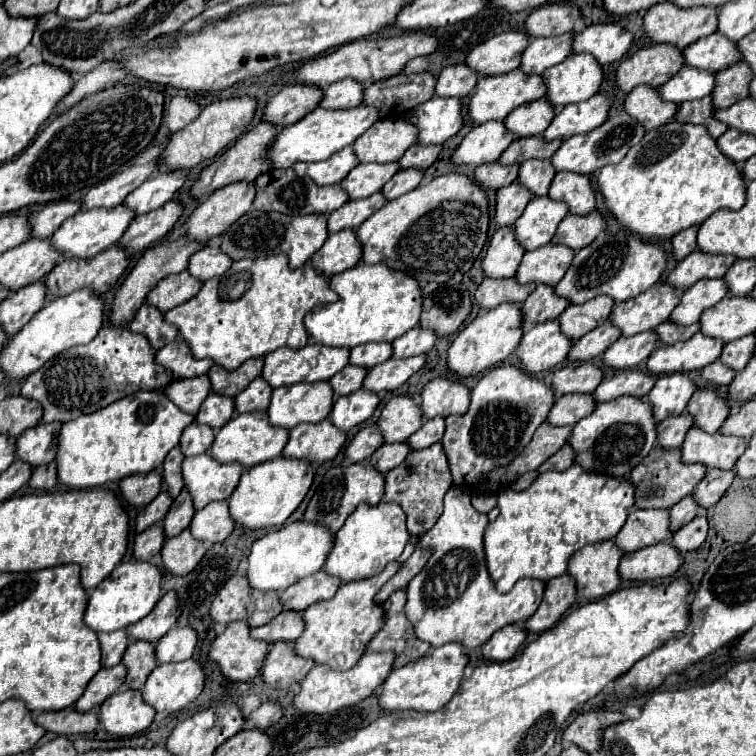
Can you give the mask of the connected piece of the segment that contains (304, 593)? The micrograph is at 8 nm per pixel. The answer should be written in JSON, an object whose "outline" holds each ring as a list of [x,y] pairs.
{"outline":[[[319,570],[311,578],[295,582],[287,590],[283,590],[279,594],[279,600],[285,608],[289,608],[293,612],[303,612],[305,608],[309,608],[315,602],[333,598],[339,584],[341,582],[333,582],[333,578],[325,578],[325,574],[321,574],[321,570]]]}

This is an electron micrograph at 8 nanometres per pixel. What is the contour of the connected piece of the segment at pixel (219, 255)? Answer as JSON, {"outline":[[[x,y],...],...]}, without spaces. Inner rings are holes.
{"outline":[[[203,246],[201,250],[197,250],[191,258],[189,258],[189,266],[187,266],[187,272],[205,282],[205,280],[211,280],[211,278],[217,278],[217,276],[223,276],[229,266],[233,262],[229,258],[225,258],[225,254],[221,252],[219,246]]]}

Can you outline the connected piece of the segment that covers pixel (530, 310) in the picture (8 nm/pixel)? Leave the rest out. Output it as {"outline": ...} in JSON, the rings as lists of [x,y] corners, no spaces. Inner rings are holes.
{"outline":[[[537,286],[529,294],[529,298],[521,304],[523,326],[555,320],[567,306],[569,306],[569,302],[565,302],[565,298],[563,300],[557,298],[557,294],[553,294],[551,286]]]}

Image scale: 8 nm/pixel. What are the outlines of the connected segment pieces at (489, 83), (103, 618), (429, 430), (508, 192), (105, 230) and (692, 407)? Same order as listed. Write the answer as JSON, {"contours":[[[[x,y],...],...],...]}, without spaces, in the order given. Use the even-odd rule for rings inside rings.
{"contours":[[[[513,70],[503,76],[489,76],[489,78],[479,78],[477,86],[469,98],[467,104],[467,114],[475,126],[485,124],[489,120],[503,120],[513,108],[539,100],[545,96],[545,86],[541,86],[541,76],[529,76],[521,74],[521,70]]],[[[123,562],[89,596],[85,624],[95,632],[115,632],[145,618],[161,598],[161,572],[149,562]]],[[[433,418],[433,420],[427,420],[409,440],[409,448],[411,450],[423,450],[435,442],[441,440],[441,434],[445,432],[445,418]]],[[[517,182],[497,190],[497,194],[495,194],[495,224],[499,228],[513,224],[521,216],[521,210],[525,210],[529,200],[531,200],[531,194]]],[[[115,206],[111,210],[79,210],[75,216],[67,218],[61,228],[49,238],[49,244],[63,256],[63,258],[93,258],[95,254],[111,248],[117,238],[125,232],[131,218],[135,214],[125,206]]],[[[703,388],[691,396],[687,404],[687,414],[693,418],[695,428],[701,428],[707,434],[715,434],[727,418],[729,406],[723,402],[723,398],[717,396],[715,390]]]]}

